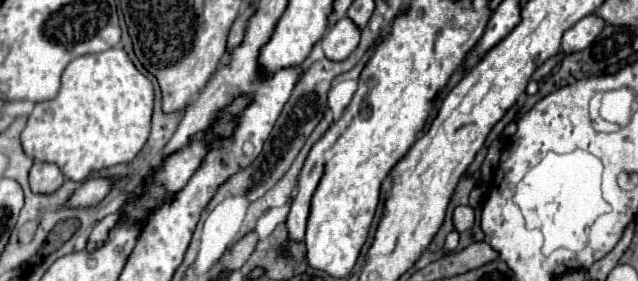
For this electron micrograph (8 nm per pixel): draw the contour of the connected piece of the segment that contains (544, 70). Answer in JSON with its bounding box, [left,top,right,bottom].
[533,51,565,81]

